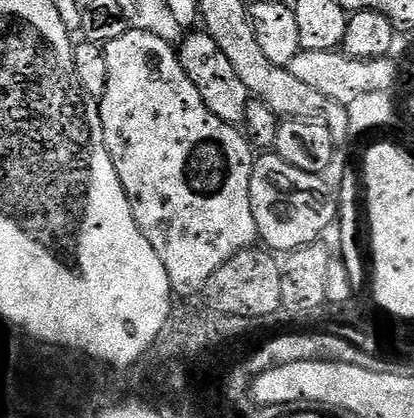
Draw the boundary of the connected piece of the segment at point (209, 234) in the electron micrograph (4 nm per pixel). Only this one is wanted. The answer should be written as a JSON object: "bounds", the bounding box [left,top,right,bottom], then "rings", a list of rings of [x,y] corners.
{"bounds":[99,27,257,297],"rings":[[[129,27],[126,34],[121,34],[114,38],[109,44],[103,45],[106,54],[106,90],[103,96],[99,97],[100,117],[102,118],[102,134],[106,142],[106,150],[114,162],[114,170],[118,170],[118,178],[122,182],[122,190],[126,190],[130,201],[130,210],[134,214],[134,222],[138,230],[154,246],[154,254],[158,254],[158,259],[162,266],[166,266],[166,278],[170,278],[170,286],[177,297],[192,296],[203,293],[206,282],[214,270],[226,266],[234,254],[242,250],[253,247],[257,243],[256,223],[254,222],[254,210],[250,210],[250,174],[254,163],[254,149],[245,133],[237,125],[222,122],[202,102],[202,94],[194,90],[194,82],[186,78],[186,70],[182,70],[180,57],[177,49],[167,40],[156,37],[146,30],[138,30]]]}

